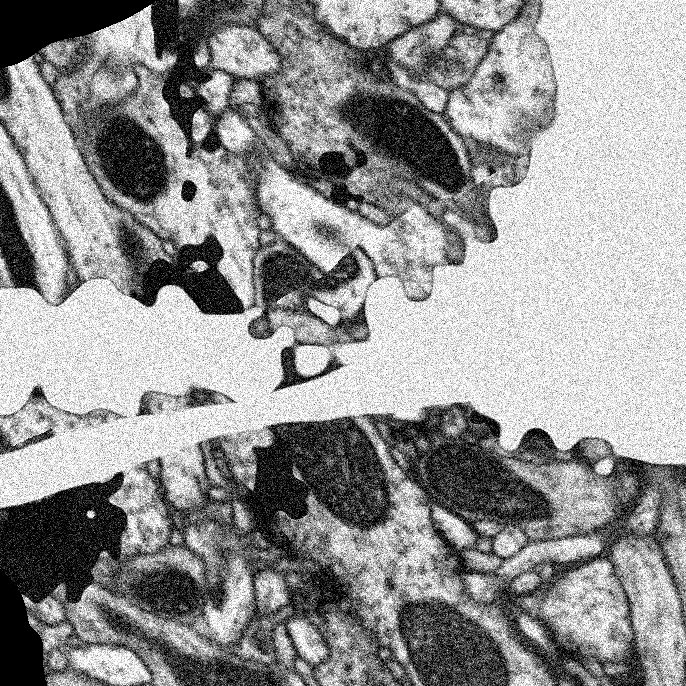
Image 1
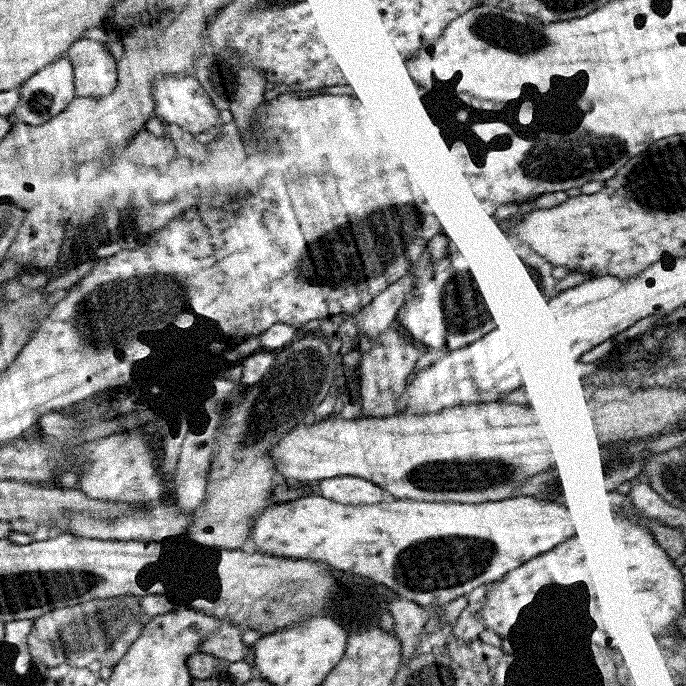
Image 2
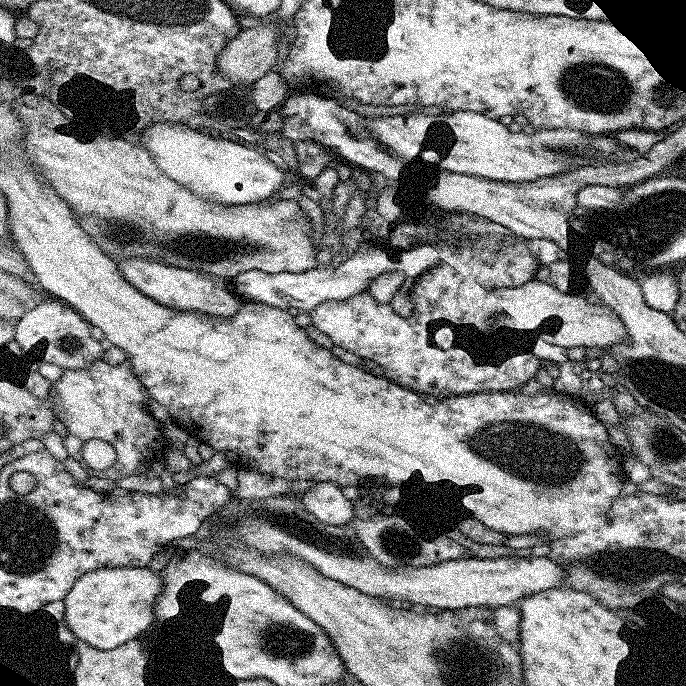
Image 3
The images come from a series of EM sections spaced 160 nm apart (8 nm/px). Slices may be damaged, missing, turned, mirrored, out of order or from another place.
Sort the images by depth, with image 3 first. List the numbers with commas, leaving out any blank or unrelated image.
3, 2, 1

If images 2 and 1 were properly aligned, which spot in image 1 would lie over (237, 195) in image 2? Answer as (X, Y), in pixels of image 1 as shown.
(308, 583)

